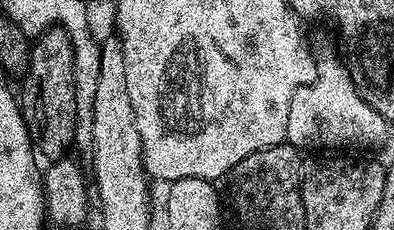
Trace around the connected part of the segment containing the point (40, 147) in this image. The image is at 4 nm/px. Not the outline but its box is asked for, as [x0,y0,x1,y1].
[18,26,76,162]

